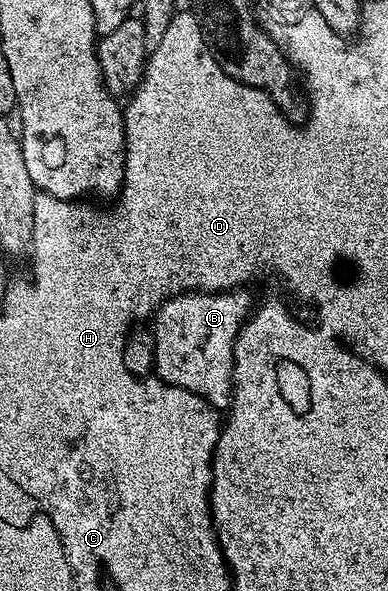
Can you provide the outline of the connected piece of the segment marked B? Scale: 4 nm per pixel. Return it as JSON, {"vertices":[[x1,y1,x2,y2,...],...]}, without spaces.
{"vertices":[[234,289,232,291,226,291,224,293,195,293,192,291,186,291,179,294,177,297,168,297,167,300,158,308,158,315,156,315,156,324,151,328,153,335,153,367,156,376,161,376,166,386,172,387,174,390,181,390,183,392,194,392,200,394,203,398,207,398,207,339,229,339,229,346,231,346,231,333,236,337,239,335,239,331,244,327,243,318,243,305,241,289]]}

